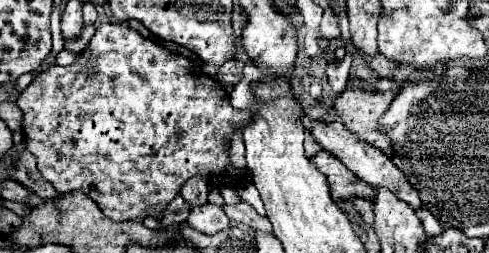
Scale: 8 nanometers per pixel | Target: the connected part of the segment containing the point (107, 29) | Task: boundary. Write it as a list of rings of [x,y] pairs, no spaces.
[[[101,23],[93,35],[93,39],[89,41],[87,49],[81,51],[77,55],[77,61],[61,67],[61,65],[53,65],[41,73],[35,75],[35,79],[21,91],[17,105],[23,109],[23,121],[25,121],[25,147],[37,157],[37,169],[41,171],[41,175],[53,183],[53,187],[61,193],[67,195],[71,191],[81,191],[87,197],[91,197],[101,211],[111,219],[111,221],[131,221],[137,217],[155,217],[161,219],[163,211],[167,209],[167,205],[179,195],[183,183],[195,175],[201,175],[207,179],[207,183],[215,189],[221,189],[223,185],[243,185],[247,181],[251,181],[251,173],[247,169],[237,169],[231,163],[229,157],[229,147],[225,145],[225,139],[233,139],[235,131],[243,131],[243,127],[247,127],[247,121],[253,121],[253,115],[249,111],[241,111],[235,109],[229,103],[229,93],[225,91],[225,87],[213,79],[211,75],[207,75],[201,65],[197,61],[187,61],[183,55],[177,55],[173,51],[167,51],[165,47],[161,47],[159,43],[141,37],[135,29],[127,27],[127,25],[119,25],[119,23]]]

